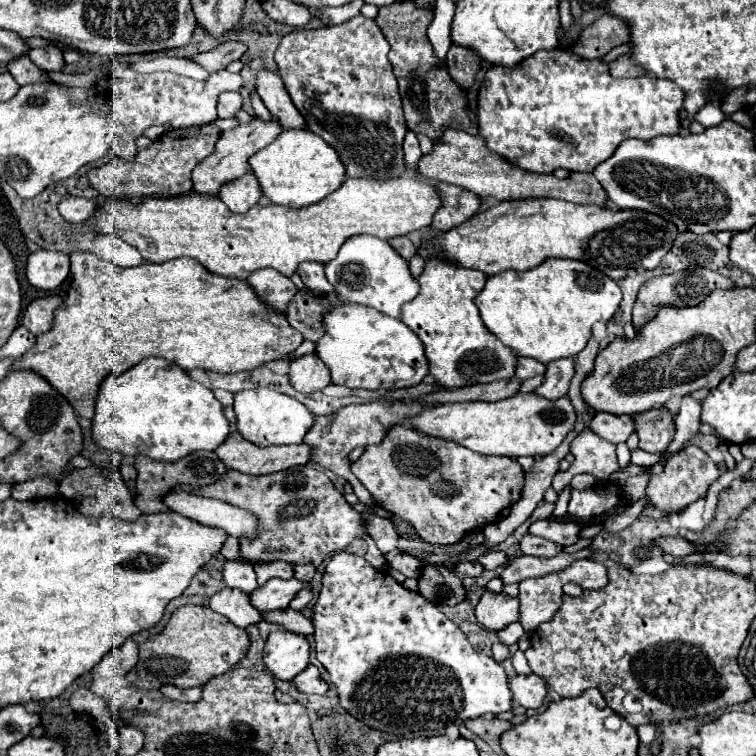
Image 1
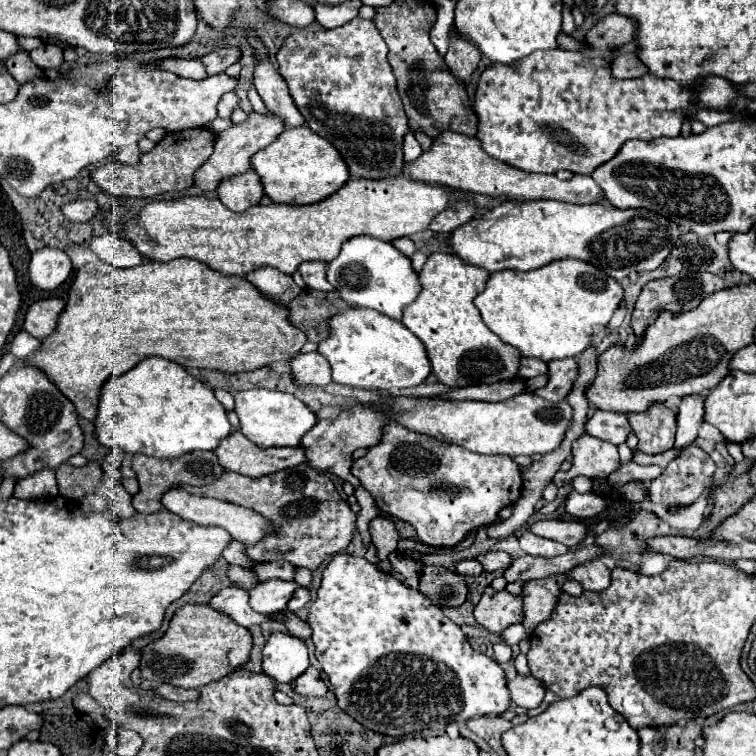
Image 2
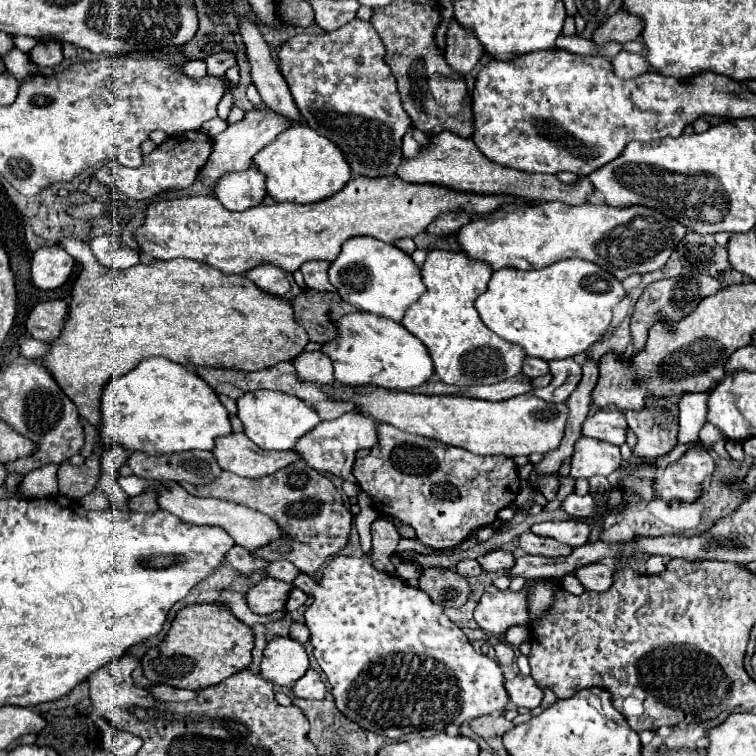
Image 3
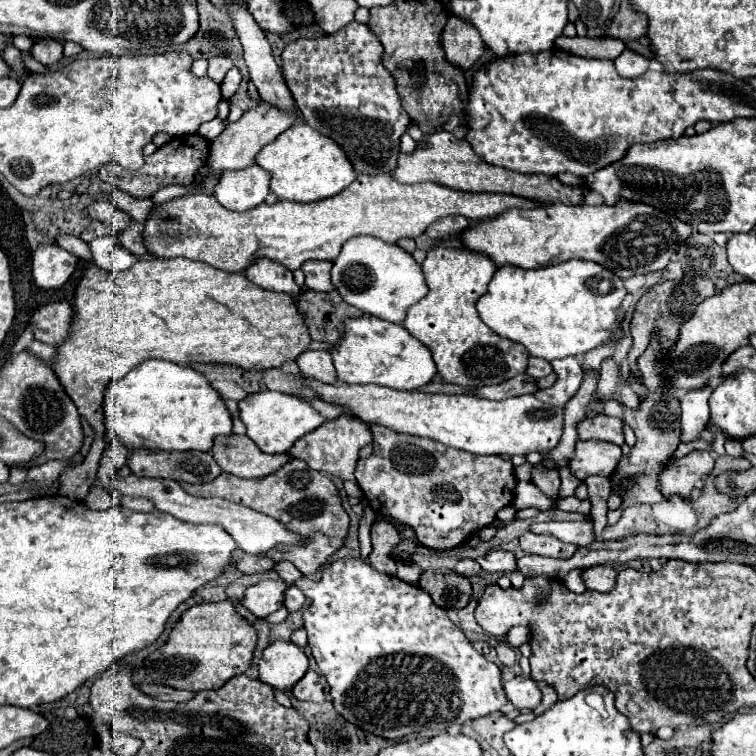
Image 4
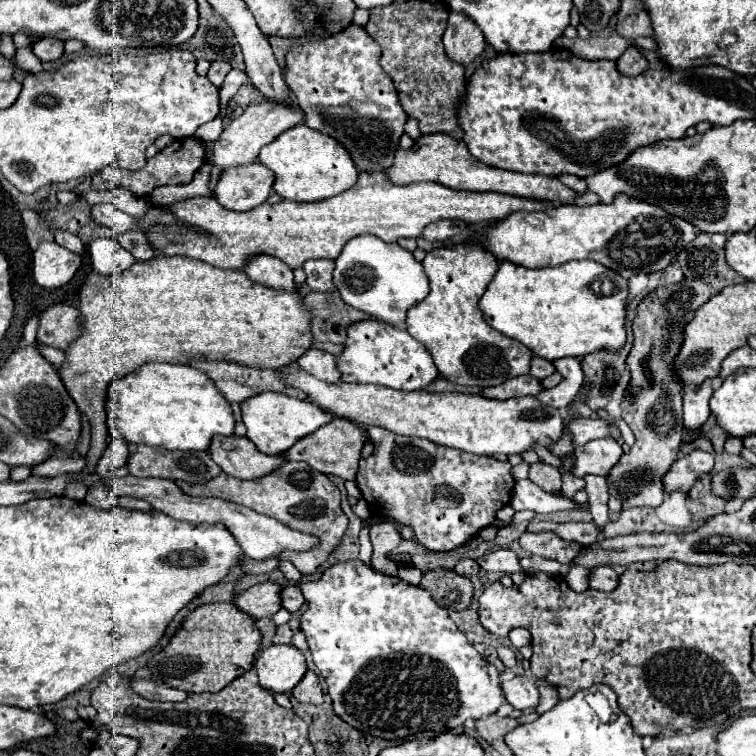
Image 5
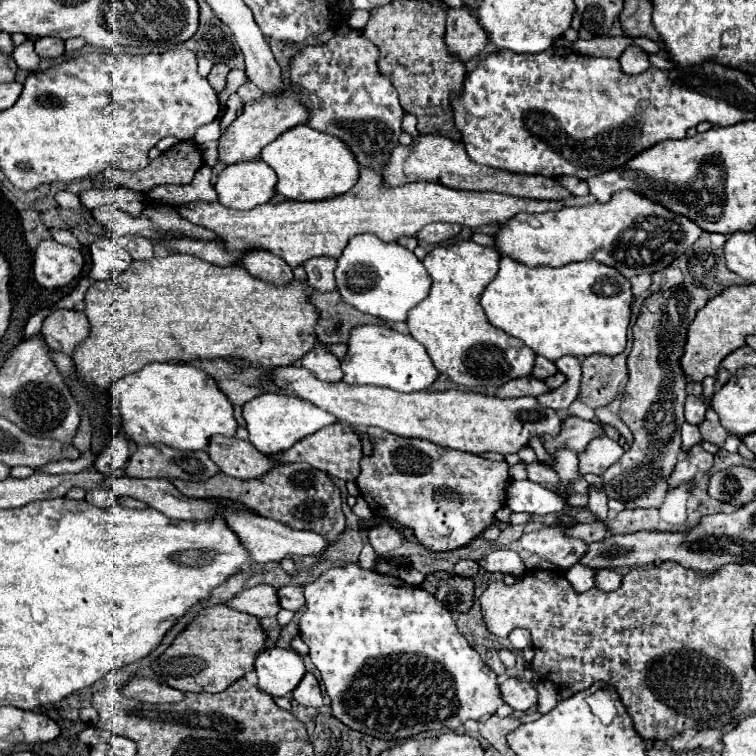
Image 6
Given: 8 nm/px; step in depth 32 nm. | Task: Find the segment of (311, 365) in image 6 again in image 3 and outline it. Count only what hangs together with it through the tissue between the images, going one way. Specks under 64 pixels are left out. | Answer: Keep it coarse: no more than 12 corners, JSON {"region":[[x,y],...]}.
{"region":[[302,352],[292,360],[302,382],[334,384],[324,352]]}

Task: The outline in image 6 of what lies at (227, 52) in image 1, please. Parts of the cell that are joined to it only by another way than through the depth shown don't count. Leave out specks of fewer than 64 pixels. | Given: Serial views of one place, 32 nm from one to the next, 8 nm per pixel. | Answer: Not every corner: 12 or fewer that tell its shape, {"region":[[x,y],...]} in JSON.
{"region":[[214,64],[208,74],[210,84],[216,92],[224,90],[226,64]]}

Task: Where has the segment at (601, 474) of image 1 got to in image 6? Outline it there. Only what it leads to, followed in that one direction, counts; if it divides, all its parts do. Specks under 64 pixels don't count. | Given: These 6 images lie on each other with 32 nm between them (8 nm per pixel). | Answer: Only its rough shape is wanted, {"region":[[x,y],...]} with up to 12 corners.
{"region":[[608,436],[578,454],[578,474],[604,474],[622,456]]}

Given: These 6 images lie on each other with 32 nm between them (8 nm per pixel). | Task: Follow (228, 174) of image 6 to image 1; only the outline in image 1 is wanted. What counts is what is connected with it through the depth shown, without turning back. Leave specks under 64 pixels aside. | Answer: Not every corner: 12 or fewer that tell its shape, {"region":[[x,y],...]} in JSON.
{"region":[[250,172],[224,184],[220,200],[234,214],[248,212],[260,200]]}

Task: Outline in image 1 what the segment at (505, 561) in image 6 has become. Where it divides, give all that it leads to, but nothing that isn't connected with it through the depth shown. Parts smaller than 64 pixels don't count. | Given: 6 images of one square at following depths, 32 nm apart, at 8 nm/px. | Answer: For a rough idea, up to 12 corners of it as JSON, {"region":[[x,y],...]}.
{"region":[[488,550],[478,558],[486,570],[498,570],[506,564],[506,554]]}

